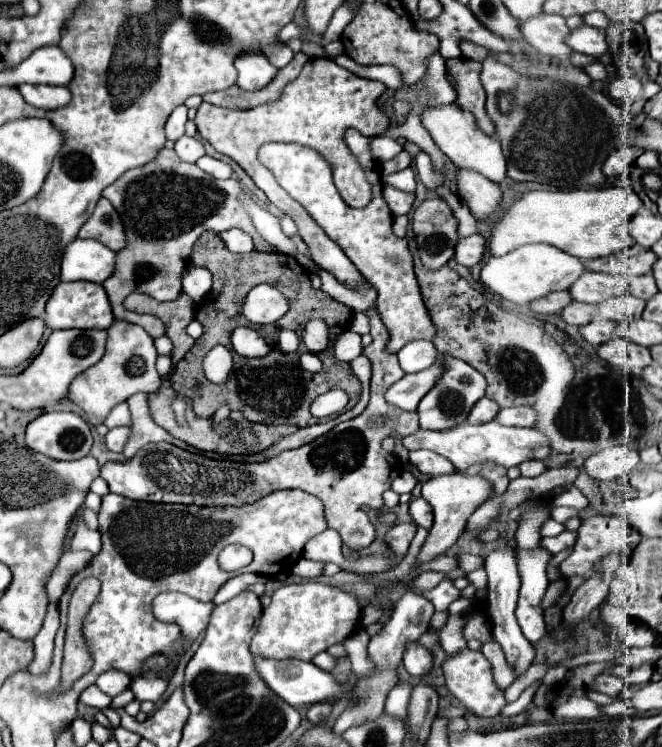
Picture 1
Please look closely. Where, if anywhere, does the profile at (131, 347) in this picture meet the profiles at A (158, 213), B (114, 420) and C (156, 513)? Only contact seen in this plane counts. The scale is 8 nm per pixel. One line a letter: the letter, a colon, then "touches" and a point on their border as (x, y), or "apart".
A: touches (136, 324)
B: touches (111, 409)
C: apart

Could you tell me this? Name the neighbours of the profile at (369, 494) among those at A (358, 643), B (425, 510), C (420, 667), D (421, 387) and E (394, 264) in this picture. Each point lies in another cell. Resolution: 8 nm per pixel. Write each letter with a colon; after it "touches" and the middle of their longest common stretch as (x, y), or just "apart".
A: apart
B: apart
C: apart
D: touches (390, 387)
E: touches (387, 332)

